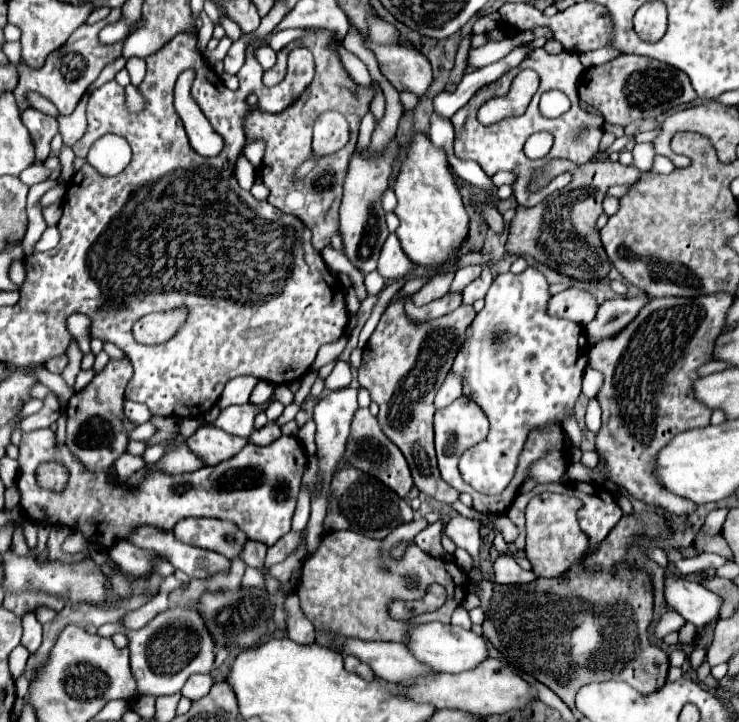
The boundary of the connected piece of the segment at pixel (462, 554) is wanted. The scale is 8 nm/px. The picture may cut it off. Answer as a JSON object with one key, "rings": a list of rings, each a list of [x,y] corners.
{"rings":[[[456,548],[453,557],[455,558],[456,564],[464,571],[468,573],[470,571],[470,566],[472,566],[472,558],[462,548]]]}

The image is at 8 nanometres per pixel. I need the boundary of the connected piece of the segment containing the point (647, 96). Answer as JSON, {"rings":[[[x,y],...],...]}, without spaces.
{"rings":[[[624,54],[616,60],[584,70],[578,80],[578,96],[588,106],[596,108],[606,122],[620,124],[624,128],[636,120],[644,120],[650,116],[656,118],[670,108],[688,104],[698,98],[696,90],[690,84],[690,78],[682,70],[660,60],[636,54]]]}

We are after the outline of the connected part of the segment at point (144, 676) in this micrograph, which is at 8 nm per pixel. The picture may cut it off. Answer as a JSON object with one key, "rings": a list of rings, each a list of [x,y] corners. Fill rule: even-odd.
{"rings":[[[174,606],[156,614],[146,626],[138,630],[130,630],[122,624],[122,620],[104,624],[98,628],[100,636],[114,636],[122,632],[128,638],[130,650],[130,666],[132,674],[138,682],[140,694],[164,696],[176,694],[182,690],[186,680],[192,674],[210,674],[214,668],[214,640],[206,628],[204,618],[198,610],[190,606]]]}

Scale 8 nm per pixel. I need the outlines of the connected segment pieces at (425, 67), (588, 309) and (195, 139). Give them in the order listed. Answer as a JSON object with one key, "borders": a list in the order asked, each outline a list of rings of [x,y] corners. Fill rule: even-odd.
{"borders":[[[[366,42],[366,46],[376,54],[382,74],[390,80],[390,84],[398,90],[398,92],[414,92],[418,98],[422,98],[426,94],[426,90],[432,84],[432,68],[430,62],[424,54],[414,52],[414,50],[402,50],[400,46],[370,46],[370,42]]],[[[568,288],[564,292],[554,294],[548,300],[546,312],[550,316],[554,316],[554,318],[572,320],[576,324],[586,326],[596,314],[596,300],[588,292],[582,292],[582,290],[576,290],[576,288]]],[[[184,70],[178,76],[174,88],[174,108],[184,122],[192,148],[202,156],[218,156],[224,142],[214,132],[214,128],[210,126],[210,122],[206,120],[206,116],[190,96],[190,86],[194,82],[194,76],[196,76],[194,70]]]]}

